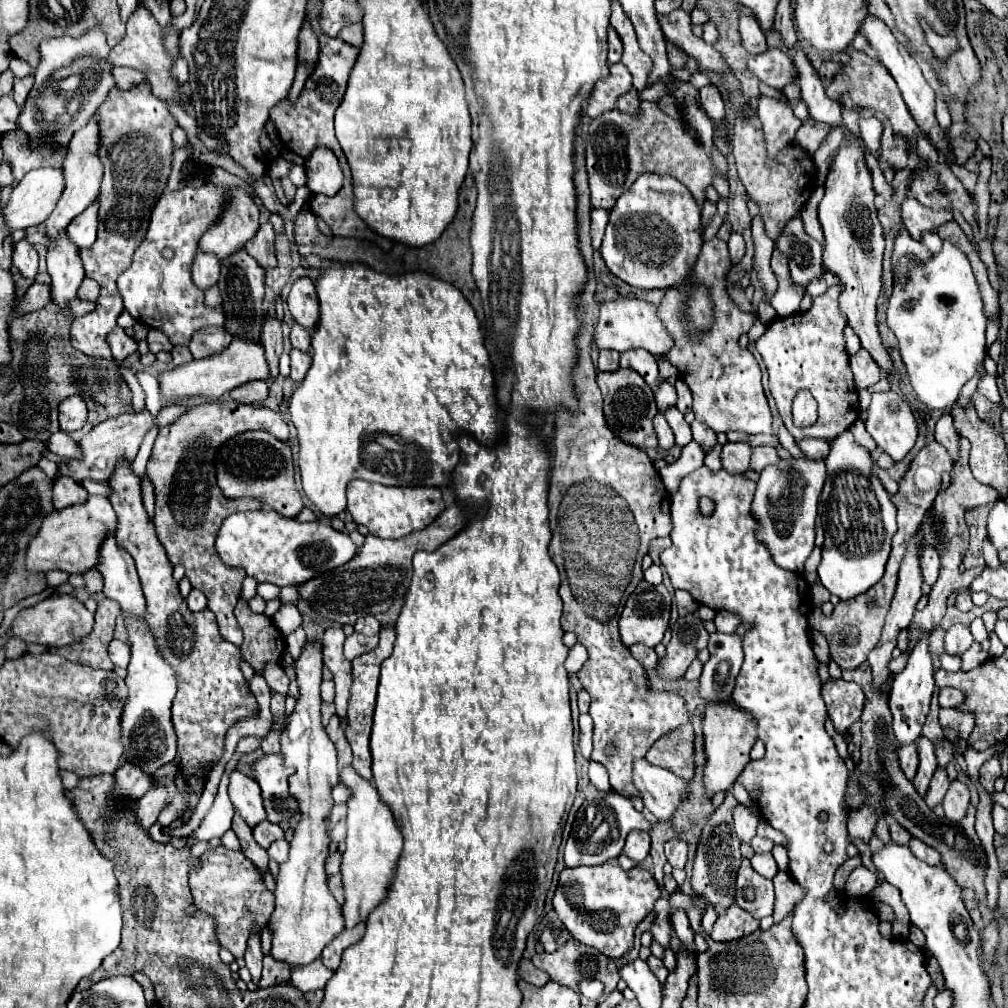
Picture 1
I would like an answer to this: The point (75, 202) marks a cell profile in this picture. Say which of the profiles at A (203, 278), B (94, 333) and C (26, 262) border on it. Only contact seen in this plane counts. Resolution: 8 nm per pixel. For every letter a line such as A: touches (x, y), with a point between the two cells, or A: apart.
A: apart
B: touches (99, 129)
C: apart

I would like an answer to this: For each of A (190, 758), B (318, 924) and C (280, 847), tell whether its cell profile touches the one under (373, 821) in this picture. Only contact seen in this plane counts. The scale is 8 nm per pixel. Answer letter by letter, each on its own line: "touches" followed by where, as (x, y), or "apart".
A: apart
B: touches (342, 916)
C: apart

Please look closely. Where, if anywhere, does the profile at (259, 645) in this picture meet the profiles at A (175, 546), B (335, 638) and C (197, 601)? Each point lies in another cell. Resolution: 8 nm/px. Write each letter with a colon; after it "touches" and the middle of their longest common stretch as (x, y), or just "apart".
A: touches (237, 623)
B: apart
C: apart

